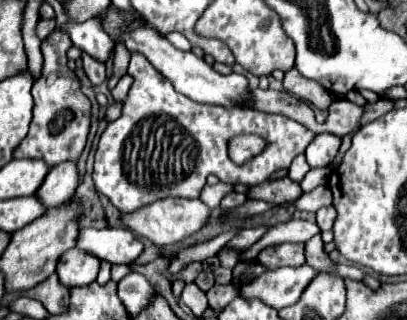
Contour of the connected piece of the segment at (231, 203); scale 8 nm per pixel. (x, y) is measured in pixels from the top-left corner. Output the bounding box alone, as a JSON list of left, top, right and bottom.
[220,192,247,210]

